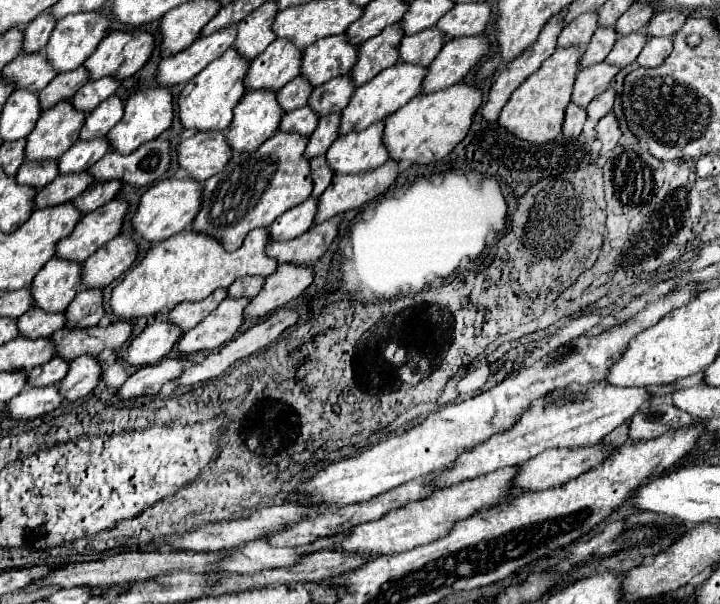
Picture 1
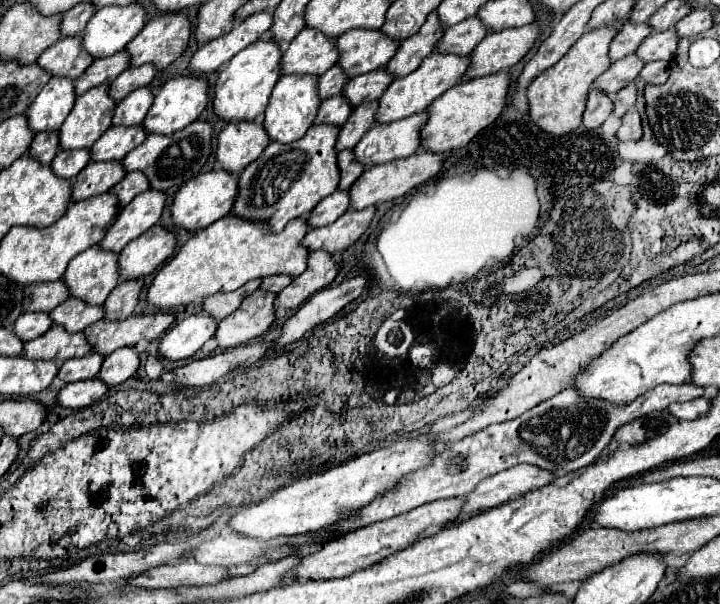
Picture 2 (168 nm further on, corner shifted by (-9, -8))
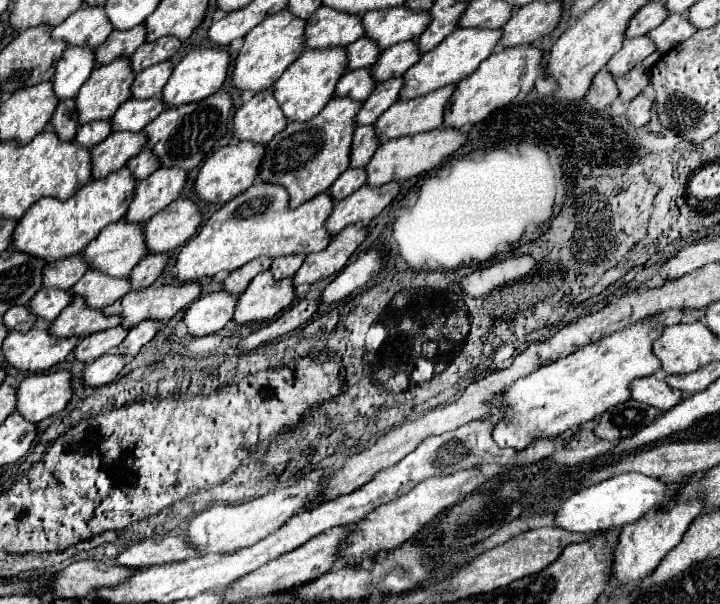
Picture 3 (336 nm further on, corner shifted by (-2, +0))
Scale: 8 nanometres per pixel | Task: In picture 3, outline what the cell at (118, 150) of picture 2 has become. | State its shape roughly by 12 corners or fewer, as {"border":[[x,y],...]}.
{"border":[[160,96],[126,100],[112,130],[140,132],[166,104]]}

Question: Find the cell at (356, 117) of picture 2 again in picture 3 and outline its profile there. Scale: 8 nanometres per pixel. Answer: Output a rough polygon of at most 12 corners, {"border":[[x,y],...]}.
{"border":[[404,78],[380,82],[356,122],[374,124],[400,98]]}

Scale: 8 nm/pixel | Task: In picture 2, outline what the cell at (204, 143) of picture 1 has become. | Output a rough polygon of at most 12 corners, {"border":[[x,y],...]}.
{"border":[[259,122],[227,124],[215,170],[239,174],[271,140]]}

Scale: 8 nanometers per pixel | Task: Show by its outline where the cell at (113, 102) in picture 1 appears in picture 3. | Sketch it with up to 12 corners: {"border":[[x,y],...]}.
{"border":[[170,60],[142,70],[132,98],[160,96],[172,76]]}

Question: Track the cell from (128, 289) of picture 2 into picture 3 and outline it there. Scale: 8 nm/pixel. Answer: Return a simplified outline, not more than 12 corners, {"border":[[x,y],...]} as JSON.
{"border":[[148,254],[130,274],[132,288],[154,284],[170,254]]}

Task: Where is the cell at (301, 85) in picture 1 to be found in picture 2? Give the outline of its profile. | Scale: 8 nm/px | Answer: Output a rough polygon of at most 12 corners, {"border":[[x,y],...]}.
{"border":[[337,66],[319,76],[321,100],[339,94],[347,76]]}

